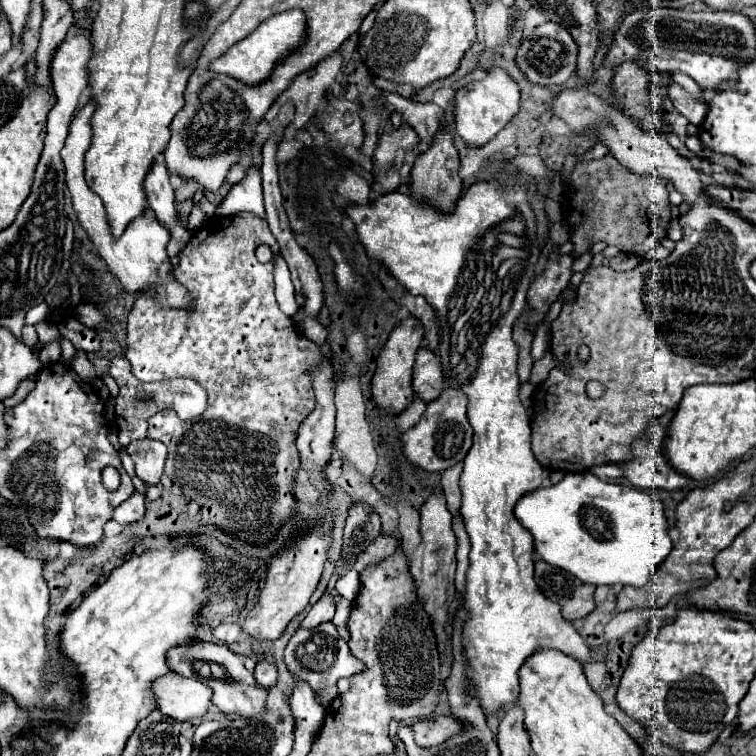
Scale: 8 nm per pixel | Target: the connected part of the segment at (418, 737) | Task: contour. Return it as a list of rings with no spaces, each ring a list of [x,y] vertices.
[[[429,717],[421,721],[413,721],[411,729],[413,729],[415,743],[419,747],[433,747],[459,733],[461,723],[453,717]]]

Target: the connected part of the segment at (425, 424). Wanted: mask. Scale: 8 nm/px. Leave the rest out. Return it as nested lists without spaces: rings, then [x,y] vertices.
[[[445,389],[439,395],[439,399],[427,403],[427,411],[421,415],[417,425],[401,435],[401,449],[407,461],[425,471],[445,471],[455,463],[463,461],[463,457],[471,449],[471,437],[473,437],[473,429],[467,421],[465,407],[467,407],[467,397],[463,391],[457,389]]]

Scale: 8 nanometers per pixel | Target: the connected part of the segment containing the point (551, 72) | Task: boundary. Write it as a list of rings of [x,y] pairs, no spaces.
[[[549,21],[549,23],[543,23],[543,25],[535,27],[531,37],[523,39],[523,43],[519,47],[519,53],[517,53],[517,65],[527,75],[527,79],[531,83],[547,85],[547,87],[561,85],[577,69],[577,45],[575,45],[573,37],[569,35],[569,31],[563,29],[563,25]]]

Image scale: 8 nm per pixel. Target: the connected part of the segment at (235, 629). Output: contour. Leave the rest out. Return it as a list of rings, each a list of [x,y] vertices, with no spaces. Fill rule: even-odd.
[[[221,623],[219,627],[213,629],[213,635],[217,639],[221,639],[223,643],[235,643],[235,641],[239,641],[241,627],[237,623]]]

